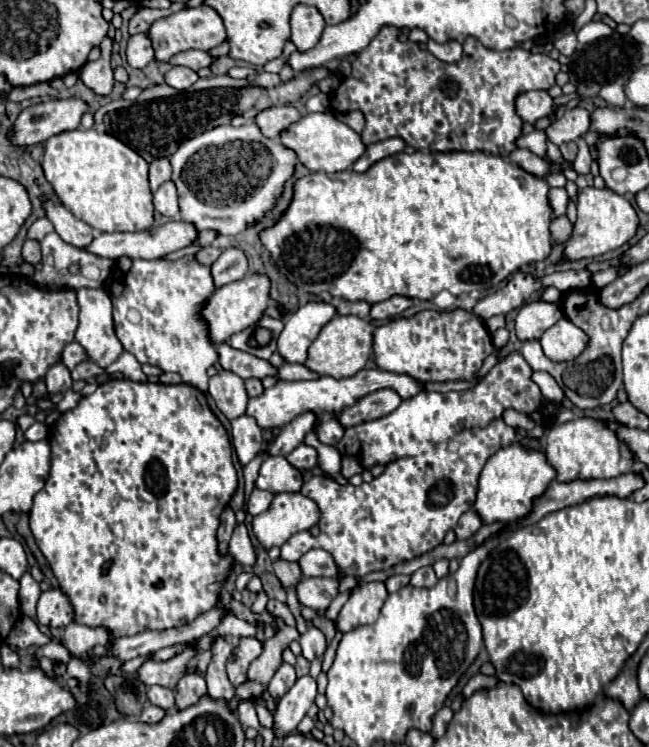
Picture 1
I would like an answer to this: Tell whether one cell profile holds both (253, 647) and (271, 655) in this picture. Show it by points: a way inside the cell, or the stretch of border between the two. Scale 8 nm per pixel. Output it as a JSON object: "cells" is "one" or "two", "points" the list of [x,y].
{"cells":"two","points":[[236,688],[242,685],[247,685],[247,671],[249,670],[249,665],[251,665],[251,663],[263,652],[263,642]]}

